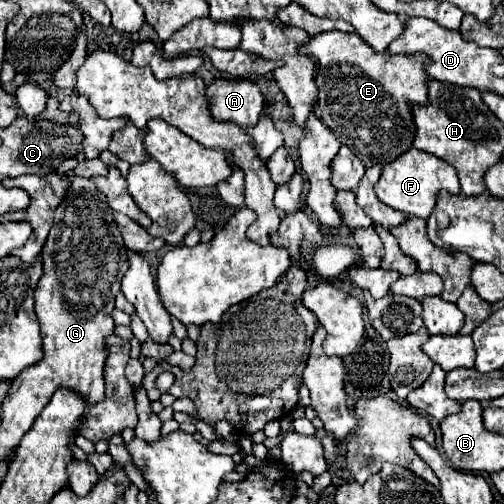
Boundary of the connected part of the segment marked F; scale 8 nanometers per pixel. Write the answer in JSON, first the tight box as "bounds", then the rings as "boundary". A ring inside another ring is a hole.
{"bounds":[374,148,460,220],"boundary":[[[410,148],[404,154],[400,154],[400,158],[396,158],[394,162],[388,162],[382,168],[382,176],[374,186],[376,196],[384,204],[388,204],[394,210],[406,212],[408,216],[418,216],[418,218],[424,218],[424,220],[434,210],[436,194],[440,190],[448,190],[450,194],[460,192],[456,170],[452,166],[448,166],[444,160],[440,160],[432,154],[426,154],[422,150],[416,150],[416,148]]]}

